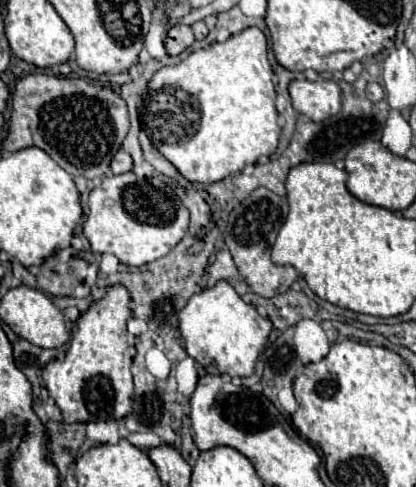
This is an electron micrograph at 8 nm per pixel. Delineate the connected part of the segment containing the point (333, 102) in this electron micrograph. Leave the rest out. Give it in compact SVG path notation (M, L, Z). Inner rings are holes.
M294 80L290 84L290 98L292 106L312 122L322 122L338 114L342 106L342 90L332 80Z

